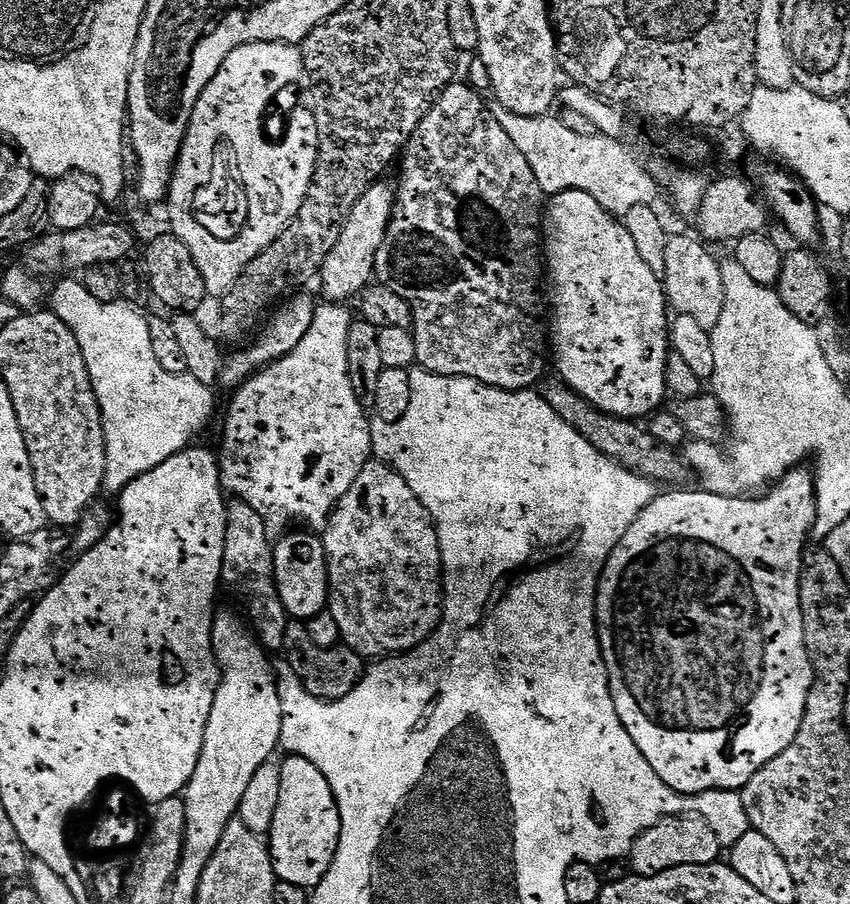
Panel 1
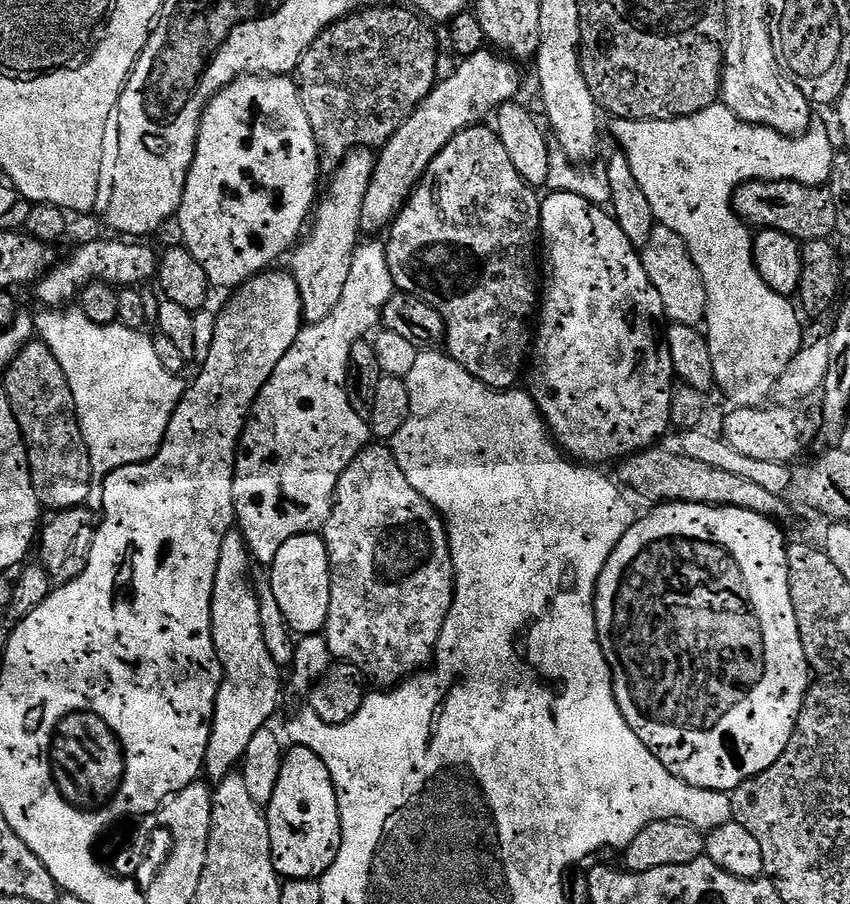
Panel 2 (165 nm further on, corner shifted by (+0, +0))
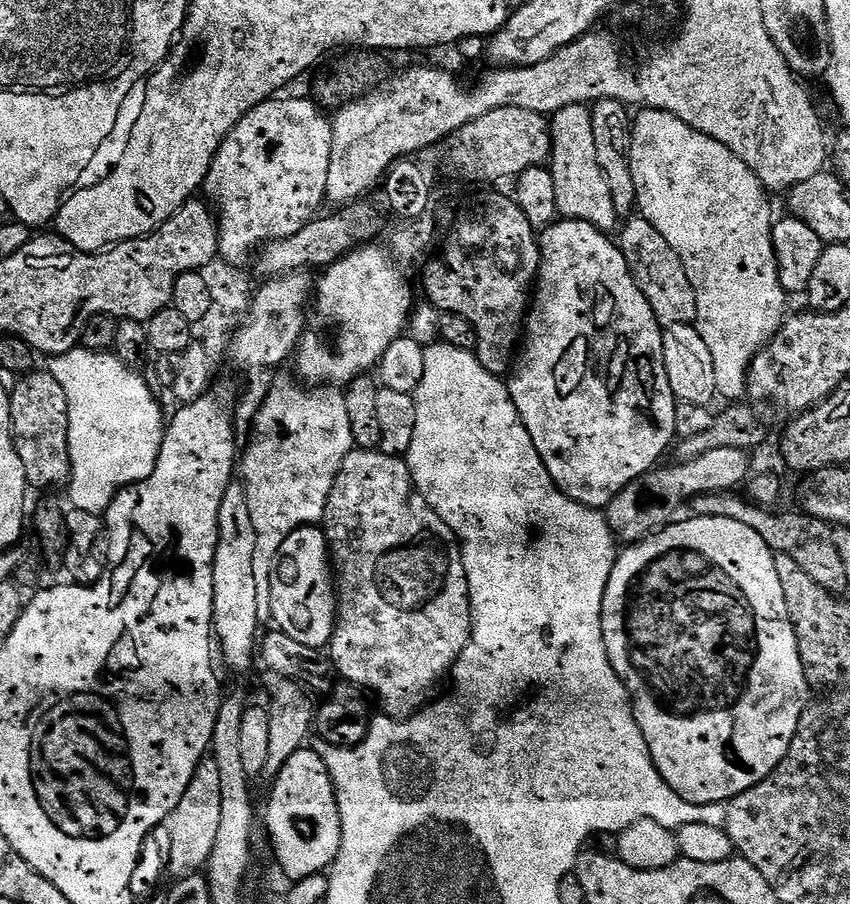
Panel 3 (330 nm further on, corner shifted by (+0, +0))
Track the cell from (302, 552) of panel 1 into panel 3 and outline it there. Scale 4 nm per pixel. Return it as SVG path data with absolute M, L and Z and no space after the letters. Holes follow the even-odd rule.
M309 526L294 530L282 542L272 565L270 578L271 619L276 620L279 631L290 634L302 646L321 650L332 643L332 631L336 625L338 593L334 587L334 569L330 563L328 538L323 527Z

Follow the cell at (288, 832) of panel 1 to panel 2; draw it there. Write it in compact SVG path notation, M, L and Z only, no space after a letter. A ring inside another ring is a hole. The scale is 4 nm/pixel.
M289 747L284 753L274 798L266 806L276 872L284 880L320 880L338 858L342 842L340 811L326 762L314 750Z

